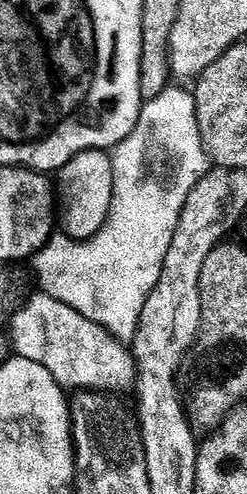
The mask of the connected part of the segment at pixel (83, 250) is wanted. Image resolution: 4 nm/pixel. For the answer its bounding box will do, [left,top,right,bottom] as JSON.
[34,85,210,343]

